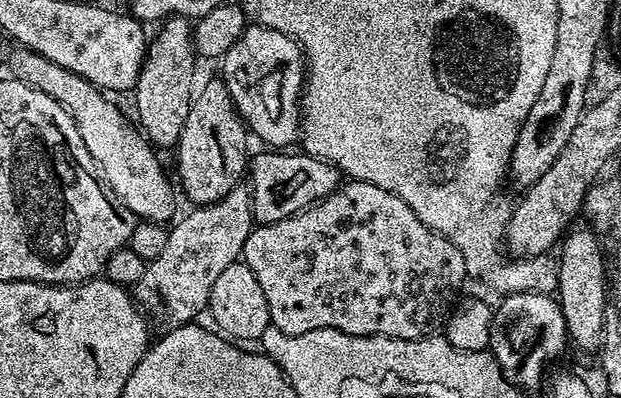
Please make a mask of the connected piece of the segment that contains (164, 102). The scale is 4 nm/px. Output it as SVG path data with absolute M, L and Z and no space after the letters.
M167 18L158 29L155 39L153 37L148 44L133 96L139 119L137 123L144 136L156 148L171 149L179 142L180 131L191 106L197 54L194 50L193 27L188 18Z

